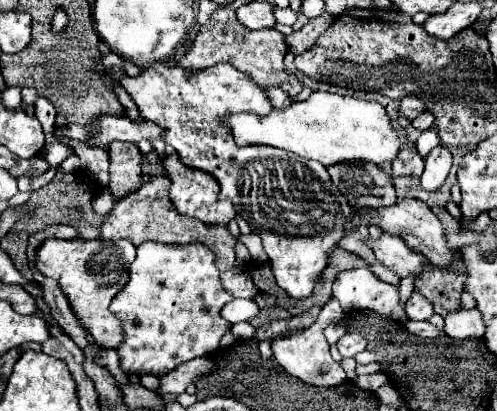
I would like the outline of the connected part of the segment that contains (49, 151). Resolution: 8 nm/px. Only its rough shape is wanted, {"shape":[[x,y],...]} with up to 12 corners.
{"shape":[[54,137],[46,143],[48,167],[58,167],[72,149],[58,143]]}

